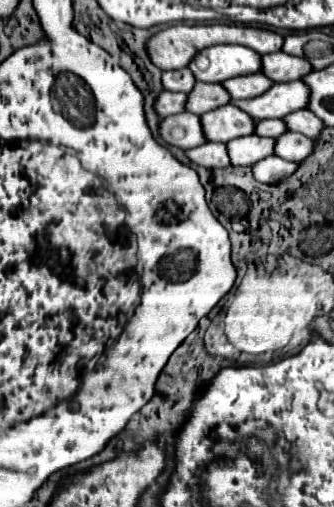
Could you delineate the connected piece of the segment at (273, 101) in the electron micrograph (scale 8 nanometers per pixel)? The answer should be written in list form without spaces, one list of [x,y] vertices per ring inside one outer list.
[[[293,80],[287,84],[273,84],[265,94],[247,98],[247,100],[231,100],[237,108],[247,112],[255,120],[263,118],[283,118],[287,112],[295,112],[307,106],[309,90],[301,80]]]

